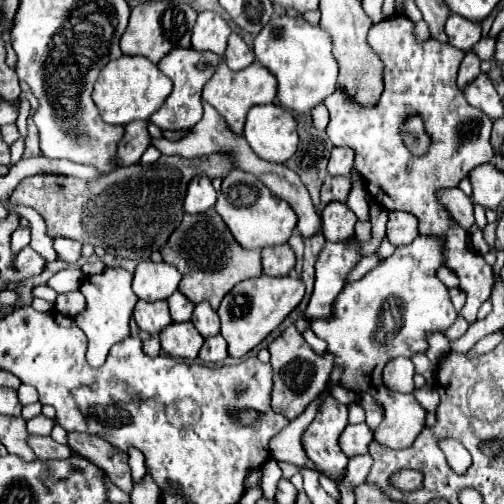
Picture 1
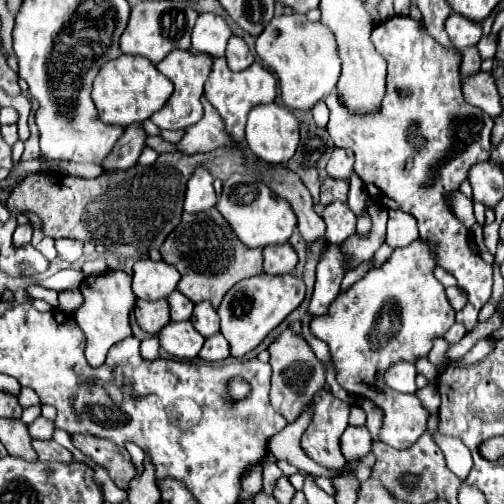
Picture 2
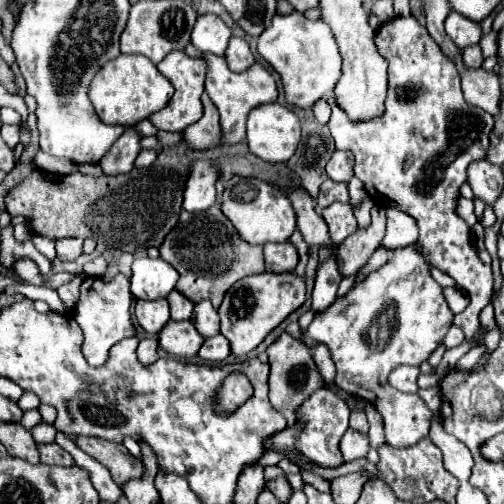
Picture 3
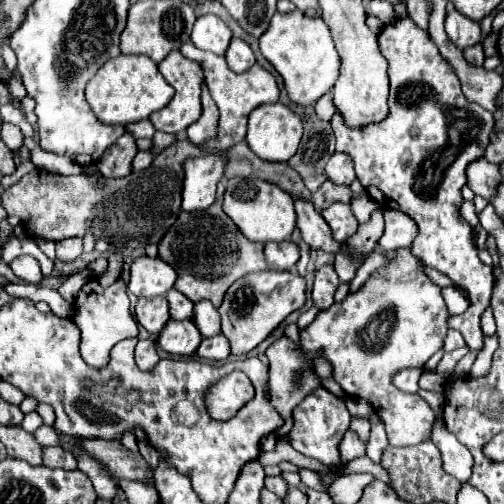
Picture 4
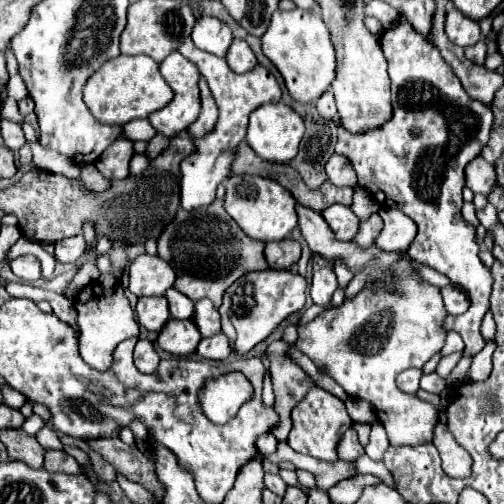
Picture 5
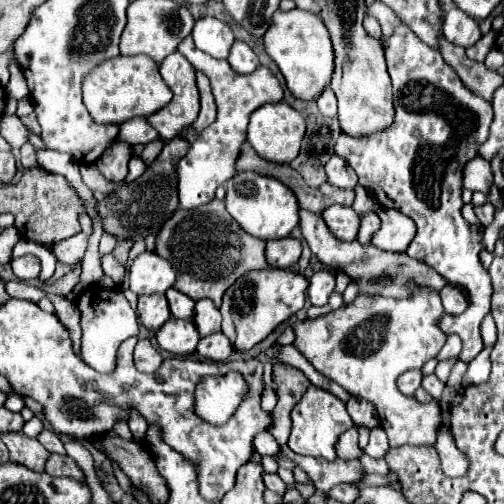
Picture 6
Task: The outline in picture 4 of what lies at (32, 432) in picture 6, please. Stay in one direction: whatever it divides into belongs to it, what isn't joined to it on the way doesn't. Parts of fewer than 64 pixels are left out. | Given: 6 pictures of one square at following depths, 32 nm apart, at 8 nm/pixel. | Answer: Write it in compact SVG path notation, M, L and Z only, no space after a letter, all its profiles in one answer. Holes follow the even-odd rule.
M30 412L30 414L26 414L24 420L22 420L22 428L24 428L26 432L30 432L30 434L32 434L40 424L42 424L42 418L40 418L38 412Z

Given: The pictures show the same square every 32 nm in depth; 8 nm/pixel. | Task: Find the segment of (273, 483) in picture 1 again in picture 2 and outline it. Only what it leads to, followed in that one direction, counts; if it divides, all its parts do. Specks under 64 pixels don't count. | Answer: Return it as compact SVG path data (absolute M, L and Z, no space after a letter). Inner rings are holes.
M276 463L263 464L263 491L272 495L274 485L281 476L283 473Z

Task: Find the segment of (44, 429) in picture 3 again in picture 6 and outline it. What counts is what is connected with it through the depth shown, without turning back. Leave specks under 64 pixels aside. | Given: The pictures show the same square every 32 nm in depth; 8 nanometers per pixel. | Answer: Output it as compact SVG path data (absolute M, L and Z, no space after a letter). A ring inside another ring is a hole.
M42 430L38 436L38 442L48 450L48 452L58 452L64 454L64 446L60 442L60 438L52 432L52 430Z

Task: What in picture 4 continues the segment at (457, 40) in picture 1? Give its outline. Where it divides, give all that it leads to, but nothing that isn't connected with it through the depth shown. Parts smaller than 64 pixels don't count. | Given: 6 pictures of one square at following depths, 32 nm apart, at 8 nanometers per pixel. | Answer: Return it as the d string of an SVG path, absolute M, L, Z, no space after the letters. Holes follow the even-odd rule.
M450 10L446 16L446 34L458 48L468 48L482 40L480 24L462 16L456 10Z

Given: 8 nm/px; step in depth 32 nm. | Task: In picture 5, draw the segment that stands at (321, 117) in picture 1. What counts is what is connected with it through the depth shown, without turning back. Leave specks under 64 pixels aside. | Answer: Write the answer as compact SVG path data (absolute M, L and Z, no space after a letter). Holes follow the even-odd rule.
M330 90L324 92L324 96L318 98L316 108L318 108L318 114L320 114L322 118L326 118L326 120L330 120L330 118L336 116L336 104L334 104L334 96L332 96Z

